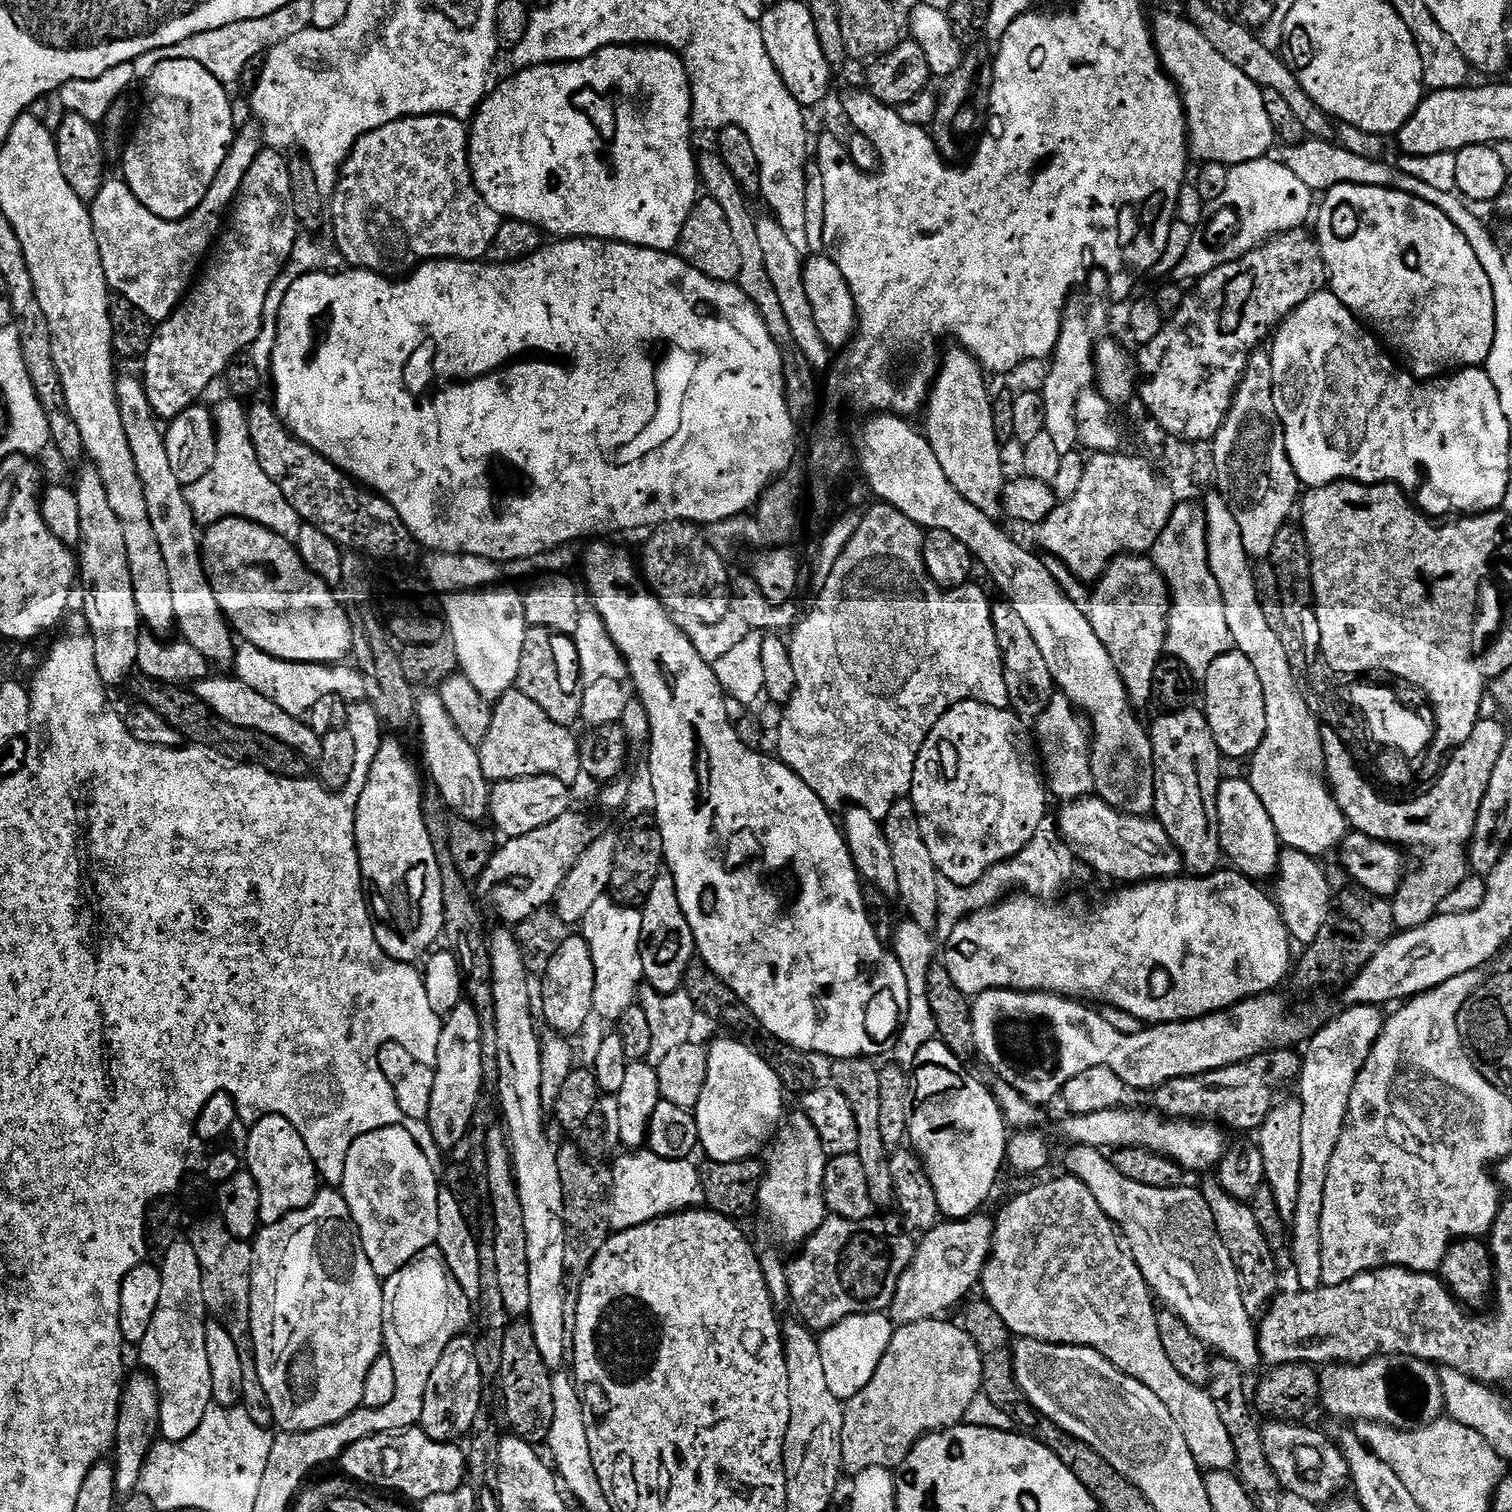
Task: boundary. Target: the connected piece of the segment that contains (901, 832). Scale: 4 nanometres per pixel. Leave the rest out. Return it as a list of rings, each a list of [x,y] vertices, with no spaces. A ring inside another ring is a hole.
[[[911,799],[899,800],[882,823],[886,842],[890,842],[894,867],[898,873],[899,901],[904,902],[904,908],[909,912],[907,915],[912,922],[924,929],[932,930],[936,919],[940,916],[940,904],[942,905],[942,897],[938,890],[938,880],[941,875],[934,866],[934,858],[930,858],[930,850],[926,847],[926,842],[922,842],[920,819]]]

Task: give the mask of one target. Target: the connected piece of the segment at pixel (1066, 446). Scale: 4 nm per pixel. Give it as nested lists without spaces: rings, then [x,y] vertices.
[[[1093,270],[1088,273],[1086,284],[1087,286],[1073,291],[1068,297],[1068,303],[1064,305],[1060,321],[1060,337],[1056,343],[1055,353],[1051,357],[1048,378],[1042,391],[1046,406],[1044,432],[1050,434],[1050,439],[1054,441],[1060,456],[1070,454],[1078,448],[1080,442],[1076,417],[1078,394],[1093,387],[1096,379],[1094,359],[1096,346],[1105,335],[1104,327],[1108,324],[1107,304],[1110,304],[1108,276],[1104,272]]]

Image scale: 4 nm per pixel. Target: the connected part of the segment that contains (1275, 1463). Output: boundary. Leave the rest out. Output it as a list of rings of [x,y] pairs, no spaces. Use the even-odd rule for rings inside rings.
[[[1268,1422],[1261,1427],[1262,1446],[1266,1454],[1266,1462],[1272,1467],[1276,1476],[1276,1483],[1285,1493],[1297,1495],[1304,1500],[1305,1505],[1312,1504],[1327,1505],[1337,1494],[1350,1484],[1350,1473],[1344,1453],[1340,1451],[1339,1445],[1330,1437],[1323,1436],[1316,1428],[1303,1428],[1300,1422]]]

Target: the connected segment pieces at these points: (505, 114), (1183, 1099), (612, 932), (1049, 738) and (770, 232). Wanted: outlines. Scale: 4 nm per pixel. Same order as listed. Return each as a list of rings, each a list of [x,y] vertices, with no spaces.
[[[611,44],[581,60],[562,64],[539,64],[533,68],[521,68],[511,73],[509,80],[493,87],[485,95],[483,104],[476,109],[470,124],[466,145],[472,177],[482,198],[502,218],[530,222],[541,233],[552,238],[587,238],[589,240],[619,240],[639,248],[653,248],[659,252],[672,252],[680,240],[682,226],[698,199],[697,153],[692,152],[692,87],[684,62],[670,48],[659,46],[633,46]]]
[[[1261,1052],[1252,1060],[1244,1060],[1231,1068],[1219,1068],[1197,1076],[1183,1076],[1169,1080],[1155,1089],[1155,1111],[1174,1120],[1204,1121],[1233,1128],[1236,1134],[1252,1134],[1262,1126],[1266,1114],[1271,1110],[1276,1086],[1268,1076],[1270,1062],[1276,1052]]]
[[[611,895],[600,896],[586,910],[582,923],[582,935],[584,941],[590,946],[590,954],[594,958],[594,1002],[592,1011],[597,1017],[604,1020],[619,1022],[622,1014],[630,1010],[630,1006],[637,1003],[638,993],[644,971],[642,970],[642,958],[640,957],[640,935],[642,934],[642,911],[639,907],[619,904]]]
[[[1063,694],[1053,695],[1050,706],[1034,722],[1034,744],[1046,787],[1060,802],[1083,800],[1093,795],[1094,770],[1092,769],[1092,734],[1087,719]]]
[[[775,218],[757,219],[758,226],[758,242],[762,245],[762,259],[766,262],[766,274],[770,276],[770,282],[774,284],[774,290],[778,292],[778,302],[782,302],[782,311],[786,314],[786,322],[790,322],[790,331],[793,334],[794,342],[797,343],[797,350],[804,356],[808,367],[821,370],[833,363],[834,352],[828,347],[828,343],[824,341],[824,336],[818,330],[818,326],[814,322],[814,312],[810,310],[809,299],[806,298],[806,288],[804,286],[804,266],[805,257],[798,250],[794,250],[794,245],[790,243],[790,238],[786,238],[786,230],[782,230],[780,223]]]

